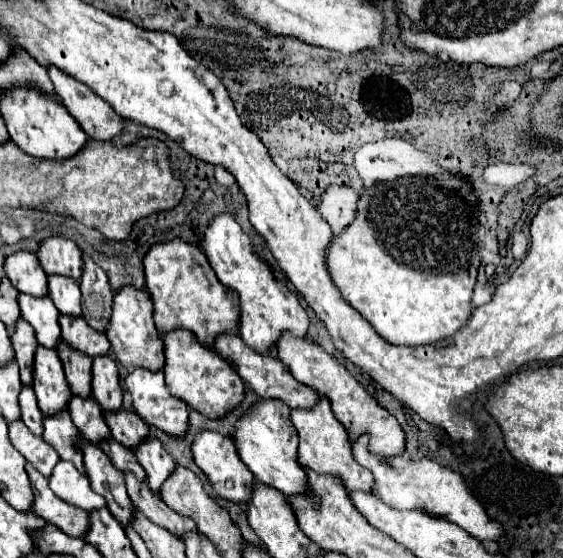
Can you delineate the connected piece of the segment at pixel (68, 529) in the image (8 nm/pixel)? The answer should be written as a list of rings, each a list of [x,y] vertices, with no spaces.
[[[26,464],[26,472],[30,476],[32,492],[34,492],[34,502],[30,510],[70,536],[84,536],[88,528],[88,512],[60,500],[50,490],[48,478],[42,476],[32,464]]]

